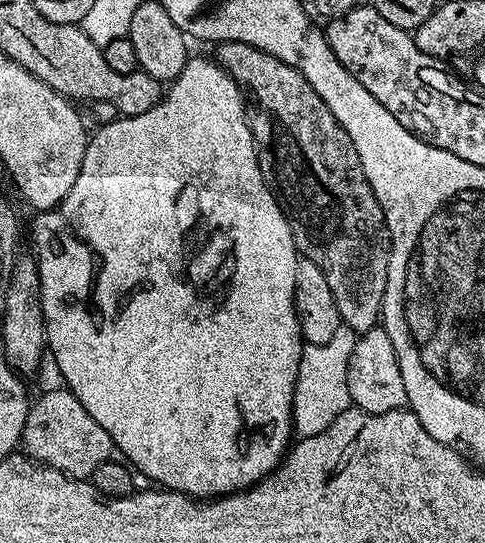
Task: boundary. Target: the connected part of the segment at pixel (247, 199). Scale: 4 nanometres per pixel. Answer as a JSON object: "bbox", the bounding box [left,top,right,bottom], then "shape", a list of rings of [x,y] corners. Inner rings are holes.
{"bbox":[33,56,303,495],"shape":[[[190,56],[186,61],[183,71],[168,86],[167,92],[162,96],[158,105],[151,107],[151,111],[143,111],[143,115],[134,117],[122,116],[120,119],[112,121],[110,125],[102,125],[94,132],[89,139],[89,146],[83,155],[83,167],[79,167],[79,179],[71,183],[71,191],[53,209],[47,209],[36,214],[33,221],[33,245],[37,248],[35,264],[37,266],[37,279],[41,284],[41,310],[45,320],[45,339],[48,352],[53,353],[53,361],[57,364],[57,369],[61,372],[61,377],[69,392],[76,395],[79,403],[107,431],[107,435],[113,440],[114,450],[138,474],[150,477],[150,482],[160,483],[164,488],[173,489],[177,493],[187,493],[190,495],[224,495],[226,493],[240,493],[258,481],[264,479],[272,473],[281,463],[281,458],[285,456],[290,448],[291,434],[293,433],[293,384],[299,375],[299,359],[303,348],[303,338],[301,336],[301,324],[295,311],[293,296],[295,295],[295,267],[299,260],[299,254],[293,242],[293,232],[289,226],[289,218],[286,217],[284,209],[281,208],[273,198],[273,192],[267,187],[263,175],[259,171],[257,162],[257,147],[253,144],[253,136],[249,130],[249,124],[245,118],[247,102],[241,92],[240,87],[229,78],[229,74],[217,64],[216,60],[205,57]]]}

